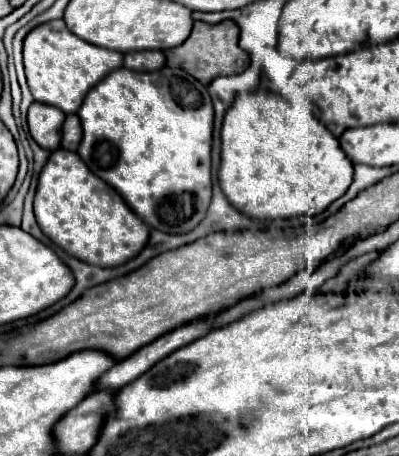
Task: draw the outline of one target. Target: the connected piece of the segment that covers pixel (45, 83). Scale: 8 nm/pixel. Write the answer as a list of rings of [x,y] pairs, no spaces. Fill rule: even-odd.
[[[54,19],[34,27],[24,39],[24,67],[32,97],[40,103],[54,105],[64,113],[76,113],[86,93],[102,81],[110,71],[122,67],[124,55],[104,49],[76,37],[64,25],[64,19]]]

